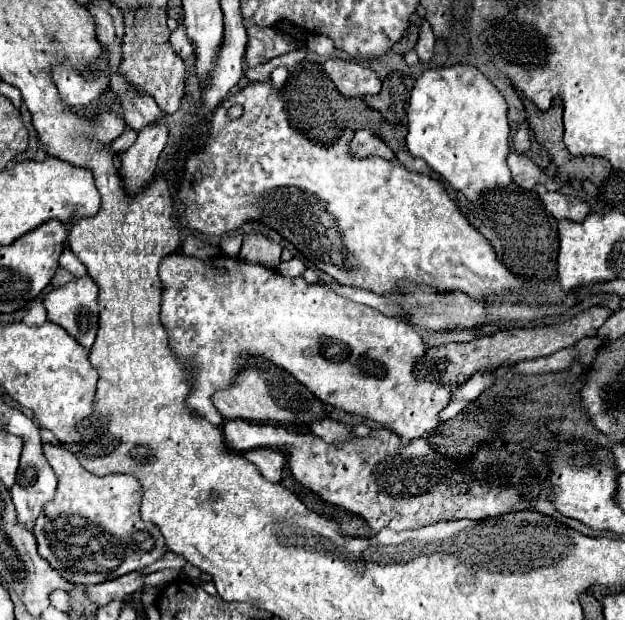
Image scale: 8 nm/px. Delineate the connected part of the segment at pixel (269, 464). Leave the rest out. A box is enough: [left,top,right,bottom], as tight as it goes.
[244,448,286,482]

